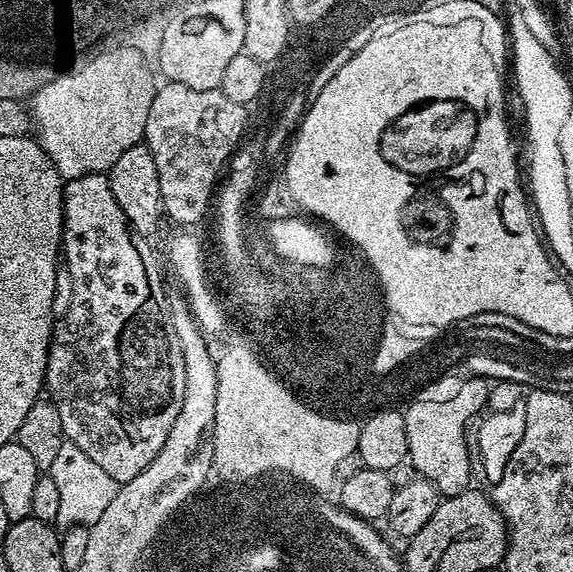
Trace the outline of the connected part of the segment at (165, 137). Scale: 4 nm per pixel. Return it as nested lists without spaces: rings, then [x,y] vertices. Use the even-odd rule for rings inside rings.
[[[173,80],[161,83],[150,102],[150,114],[146,118],[143,143],[154,154],[154,166],[158,166],[158,186],[162,190],[163,213],[180,226],[192,226],[204,215],[209,215],[218,181],[233,153],[245,139],[244,127],[248,124],[249,109],[228,98],[220,88],[192,90]]]

